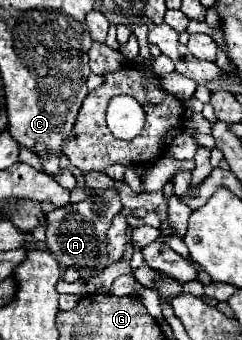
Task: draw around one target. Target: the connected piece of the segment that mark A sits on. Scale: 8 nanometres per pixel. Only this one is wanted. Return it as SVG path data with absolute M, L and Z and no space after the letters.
M109 197L109 209L95 209L89 205L89 199L59 207L57 211L51 211L49 217L49 229L47 229L47 249L53 253L53 257L63 263L65 267L75 267L81 273L83 281L89 281L93 275L103 271L107 265L107 229L111 225L111 219L123 209L119 197Z

